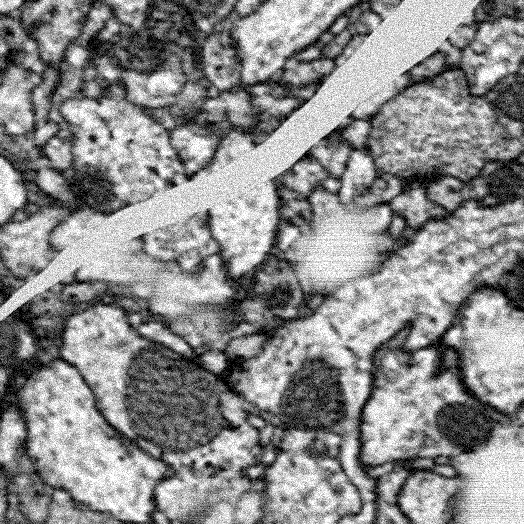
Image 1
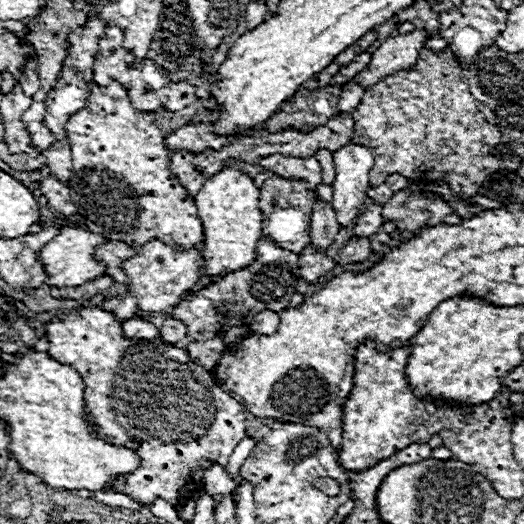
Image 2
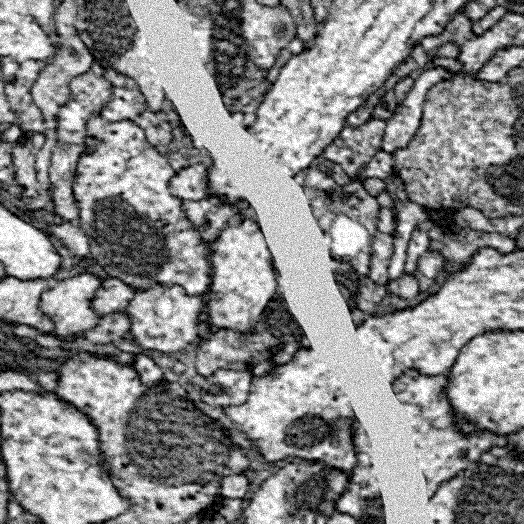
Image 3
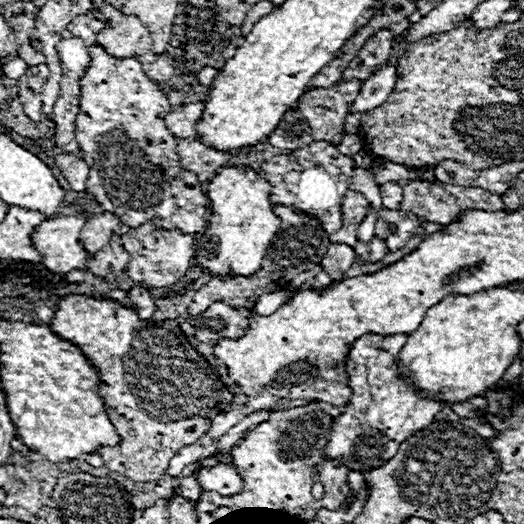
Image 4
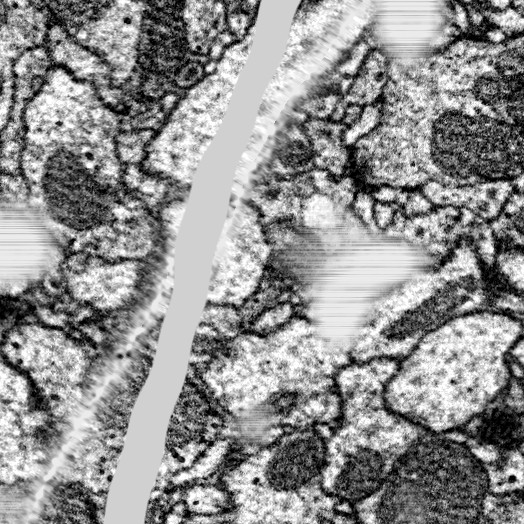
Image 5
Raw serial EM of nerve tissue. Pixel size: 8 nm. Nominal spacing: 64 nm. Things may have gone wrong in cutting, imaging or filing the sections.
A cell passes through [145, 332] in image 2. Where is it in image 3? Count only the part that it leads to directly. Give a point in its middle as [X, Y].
[149, 372]

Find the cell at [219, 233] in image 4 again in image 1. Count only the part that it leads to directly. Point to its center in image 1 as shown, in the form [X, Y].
[245, 218]

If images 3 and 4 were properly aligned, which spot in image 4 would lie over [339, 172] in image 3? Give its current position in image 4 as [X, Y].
[305, 129]

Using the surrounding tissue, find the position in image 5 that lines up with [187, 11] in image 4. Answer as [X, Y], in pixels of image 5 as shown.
[155, 39]

